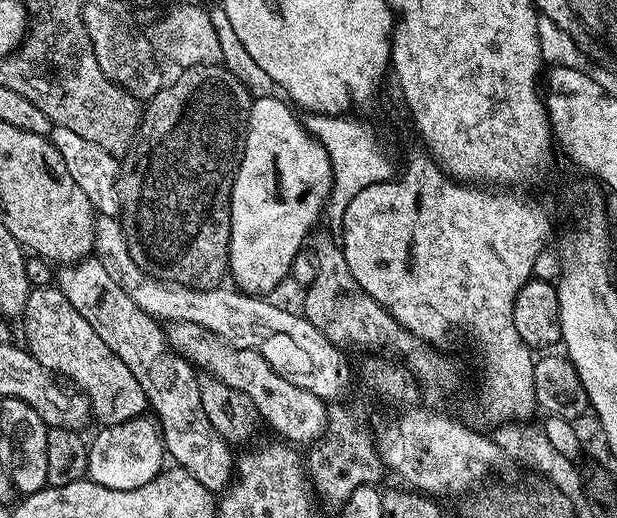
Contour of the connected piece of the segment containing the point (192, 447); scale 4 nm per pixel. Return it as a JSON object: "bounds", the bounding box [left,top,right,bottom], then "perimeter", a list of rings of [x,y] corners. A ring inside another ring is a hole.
{"bounds":[56,258,235,494],"perimeter":[[[96,258],[77,260],[74,264],[59,267],[56,272],[56,287],[62,291],[64,298],[68,298],[68,302],[72,302],[76,314],[80,314],[80,318],[84,318],[84,322],[88,322],[88,326],[92,326],[96,334],[100,334],[104,346],[108,346],[108,350],[112,350],[112,354],[116,354],[116,358],[120,358],[120,362],[124,362],[124,366],[132,370],[136,382],[140,382],[140,390],[144,390],[149,411],[156,417],[156,423],[162,430],[165,455],[169,459],[171,456],[174,459],[171,461],[177,467],[192,474],[192,478],[196,478],[196,482],[200,482],[200,486],[207,488],[211,494],[221,493],[235,475],[235,453],[230,453],[233,452],[231,445],[223,440],[212,422],[208,422],[208,414],[204,414],[204,406],[200,406],[196,369],[170,347],[163,325],[144,314],[144,310],[140,310],[140,306],[136,306],[136,302],[132,302],[132,298],[128,298],[128,294],[124,294],[124,290],[120,290],[116,282],[112,282],[108,270],[104,270],[104,266],[100,266]]]}

